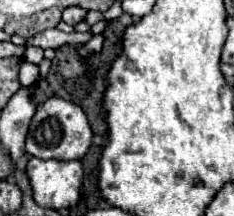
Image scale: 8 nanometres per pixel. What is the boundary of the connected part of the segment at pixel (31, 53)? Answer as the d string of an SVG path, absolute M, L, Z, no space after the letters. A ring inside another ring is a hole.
M28 45L26 51L24 51L24 59L34 63L34 65L40 65L42 59L44 59L44 49L42 47L34 47L34 45Z

